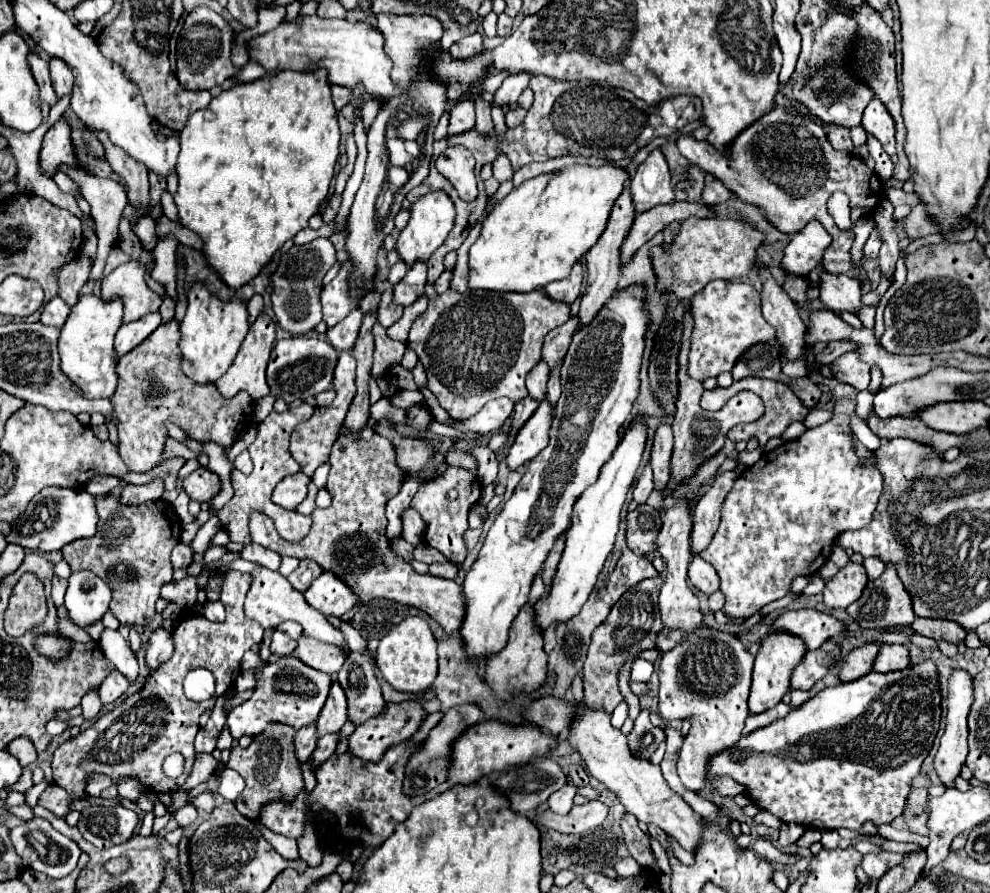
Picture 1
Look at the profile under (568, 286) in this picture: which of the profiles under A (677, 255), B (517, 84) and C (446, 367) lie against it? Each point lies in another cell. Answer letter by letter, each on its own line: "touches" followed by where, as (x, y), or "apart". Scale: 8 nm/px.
A: apart
B: apart
C: touches (555, 298)

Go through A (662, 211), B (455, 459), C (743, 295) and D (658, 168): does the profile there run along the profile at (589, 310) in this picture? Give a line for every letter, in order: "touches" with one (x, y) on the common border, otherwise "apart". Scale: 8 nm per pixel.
A: touches (623, 241)
B: apart
C: apart
D: touches (632, 200)

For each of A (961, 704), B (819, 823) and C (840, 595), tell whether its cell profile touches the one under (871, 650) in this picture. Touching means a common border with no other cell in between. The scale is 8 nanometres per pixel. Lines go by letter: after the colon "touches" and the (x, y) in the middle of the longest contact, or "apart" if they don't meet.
A: apart
B: touches (858, 677)
C: apart

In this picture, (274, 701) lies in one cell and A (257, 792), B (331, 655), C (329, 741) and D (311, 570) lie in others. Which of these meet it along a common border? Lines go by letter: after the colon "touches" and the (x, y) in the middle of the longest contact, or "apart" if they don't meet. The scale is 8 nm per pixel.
A: touches (275, 722)
B: touches (310, 665)
C: apart
D: apart

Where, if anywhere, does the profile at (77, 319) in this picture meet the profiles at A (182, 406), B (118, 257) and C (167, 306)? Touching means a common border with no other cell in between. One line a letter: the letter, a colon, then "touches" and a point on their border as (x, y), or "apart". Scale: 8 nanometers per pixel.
A: touches (118, 377)
B: apart
C: apart

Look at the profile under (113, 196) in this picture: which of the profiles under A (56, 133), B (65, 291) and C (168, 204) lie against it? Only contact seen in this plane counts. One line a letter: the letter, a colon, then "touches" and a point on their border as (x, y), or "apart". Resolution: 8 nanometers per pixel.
A: touches (67, 165)
B: touches (90, 271)
C: apart

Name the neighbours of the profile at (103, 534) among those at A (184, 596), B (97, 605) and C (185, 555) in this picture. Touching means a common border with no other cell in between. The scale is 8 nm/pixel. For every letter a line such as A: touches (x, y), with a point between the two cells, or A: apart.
A: touches (162, 586)
B: touches (101, 579)
C: touches (171, 560)

